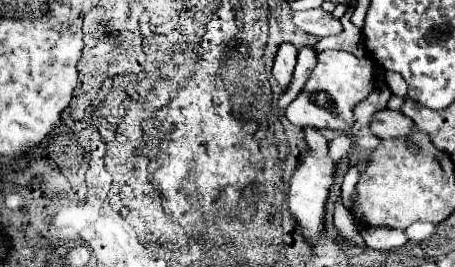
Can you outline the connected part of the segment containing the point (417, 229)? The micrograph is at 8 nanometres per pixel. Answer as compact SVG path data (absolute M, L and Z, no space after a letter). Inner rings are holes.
M414 222L404 232L406 232L408 242L420 244L420 242L428 240L436 232L436 224L432 224L432 222Z

